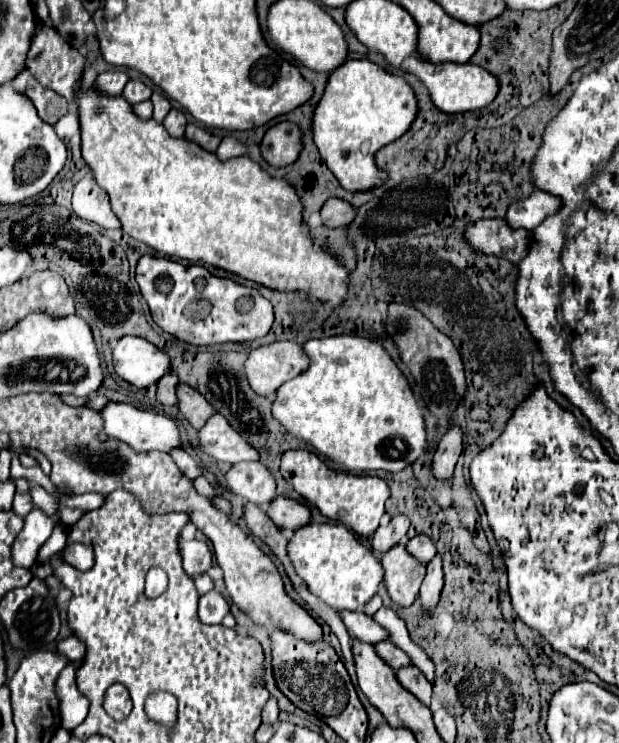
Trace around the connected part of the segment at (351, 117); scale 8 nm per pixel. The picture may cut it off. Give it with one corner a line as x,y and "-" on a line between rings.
346,60
336,70
332,70
326,80
324,94
316,104
316,110
312,116
312,140
320,156
324,158
326,166
340,180
342,188
350,192
368,190
386,180
386,174
378,170
374,164
374,152
394,142
398,136
402,136
410,128
414,116
416,116
416,98
404,78
392,76
368,60

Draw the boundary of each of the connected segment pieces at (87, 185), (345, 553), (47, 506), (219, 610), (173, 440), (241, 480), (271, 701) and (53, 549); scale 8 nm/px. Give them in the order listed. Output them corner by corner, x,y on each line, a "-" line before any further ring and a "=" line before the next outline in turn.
92,176
82,178
74,186
74,196
72,196
72,206
74,212
88,222
96,222
98,226
110,230
110,228
120,228
120,222
116,214
110,208
108,194
96,184
=
306,524
296,528
288,540
288,556
296,574
308,584
310,592
338,610
362,610
382,582
380,560
366,550
352,530
340,524
=
34,486
30,491
32,502
34,502
34,506
38,506
40,510
44,510
48,516
54,516
56,512
58,512
58,508
60,508
60,504
44,490
41,486
=
216,590
204,594
200,598
200,604
198,604
198,616
202,622
206,624
220,624
222,618
228,614
228,604
224,600
224,596
=
108,402
100,410
100,418
104,422
104,432
106,436
112,436
136,452
146,452
146,450
158,450
158,452
170,452
172,448
180,446
180,436
176,422
168,416
150,412
150,410
140,410
132,404
122,404
122,402
=
238,462
224,474
228,488
254,504
268,504
276,496
272,474
260,462
=
268,698
268,702
266,702
264,708
262,708
262,722
274,724
274,722
278,722
278,714
280,714
278,700
276,700
276,698
=
56,524
52,530
52,536
44,542
44,546
38,552
38,560
48,560
52,554
56,554
58,550
62,550
66,544
66,528

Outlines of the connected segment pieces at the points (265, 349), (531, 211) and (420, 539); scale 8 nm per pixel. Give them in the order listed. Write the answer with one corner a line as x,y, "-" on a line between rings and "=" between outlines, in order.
274,342
254,348
244,364
248,384
254,392
266,396
302,370
308,368
308,356
296,342
=
536,190
536,192
530,194
528,198
518,200
518,202
514,202
514,204
508,208
506,222
508,222
512,228
528,228
528,230
534,230
534,228
540,226
548,216
560,212
560,208
562,208
562,202
560,202
558,196
552,196
552,194
548,194
548,192
=
424,534
420,536
414,536
406,542
406,548
408,548
408,554
414,556
416,560
420,560
420,564
428,564
434,556
436,556
436,546
432,544
432,540

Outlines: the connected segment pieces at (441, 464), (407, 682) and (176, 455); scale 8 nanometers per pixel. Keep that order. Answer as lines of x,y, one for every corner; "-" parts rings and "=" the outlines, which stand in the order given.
450,424
448,432
442,436
442,440
436,448
436,454
432,460
432,476
436,480
448,482
452,478
460,452
462,452
462,432
458,426
=
412,666
412,668
398,668
396,670
396,678
400,680
400,684
412,692
422,704
430,706
430,694
432,694
432,684
426,680
426,676
420,672
420,668
=
176,448
176,452
172,452
170,456
172,456
172,460
176,462
176,466
178,466
190,480
194,480
196,476
202,474
202,468
200,468
182,448

